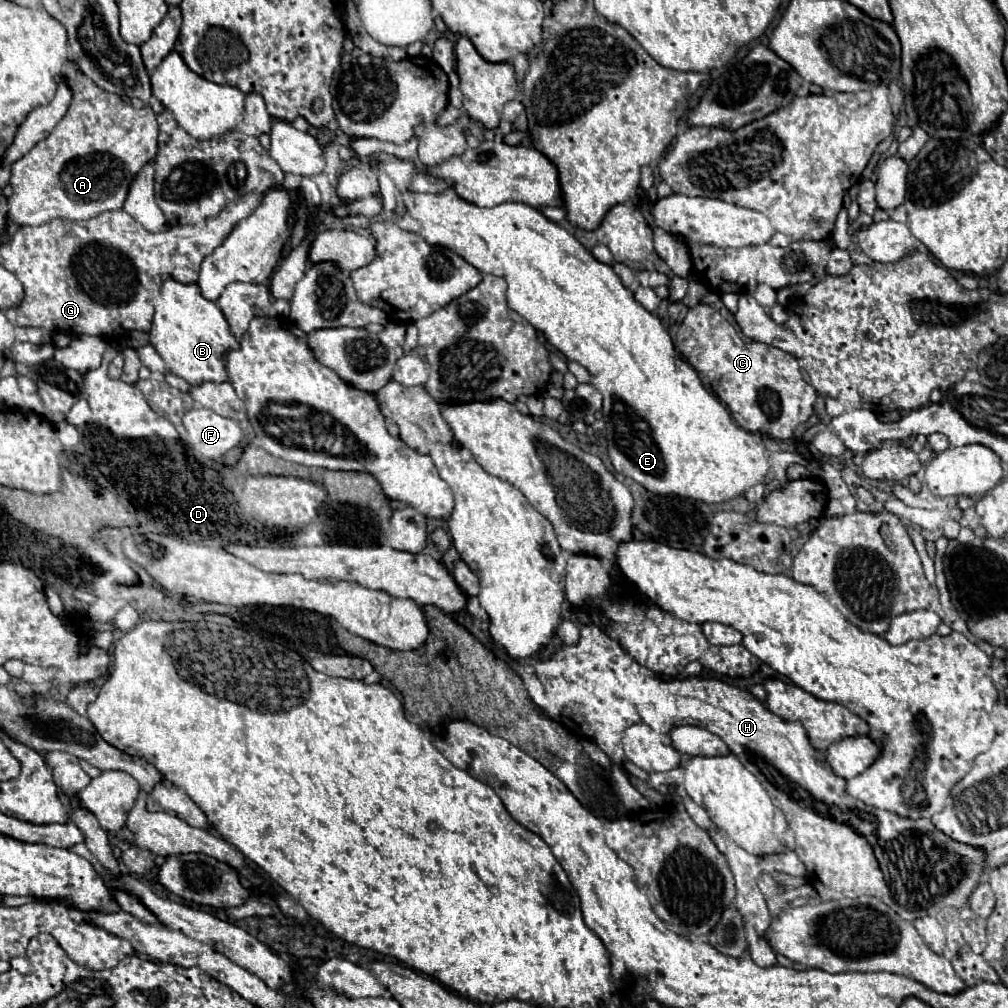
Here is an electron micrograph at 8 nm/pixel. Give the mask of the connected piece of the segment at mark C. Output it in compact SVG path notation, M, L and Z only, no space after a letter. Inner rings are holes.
M698 303L688 309L676 341L692 369L700 377L712 379L714 393L726 403L732 419L736 419L742 429L774 439L790 439L794 429L814 413L818 395L812 385L804 383L796 357L758 341L744 341L736 327L714 307Z

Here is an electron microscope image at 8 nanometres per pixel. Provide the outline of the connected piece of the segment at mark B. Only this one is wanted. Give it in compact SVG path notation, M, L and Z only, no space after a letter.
M164 277L158 295L154 297L154 323L150 329L150 343L160 353L166 371L182 377L190 385L204 381L226 381L224 353L238 349L238 341L230 333L228 321L222 311L202 297L200 289L192 283L180 283L172 277Z

